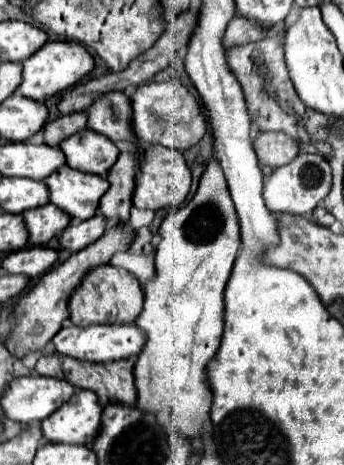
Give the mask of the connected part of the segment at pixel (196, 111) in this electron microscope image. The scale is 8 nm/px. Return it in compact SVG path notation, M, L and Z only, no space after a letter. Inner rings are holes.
M179 80L143 84L131 96L131 126L133 132L149 144L163 144L179 152L197 144L205 134L205 116L199 98L195 98Z

